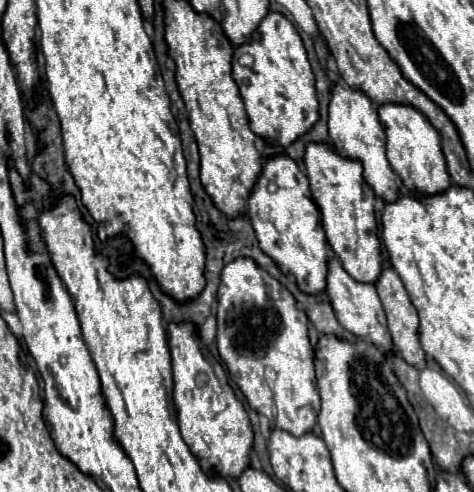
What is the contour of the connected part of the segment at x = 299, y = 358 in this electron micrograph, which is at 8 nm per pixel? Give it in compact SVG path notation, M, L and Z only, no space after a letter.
M235 259L221 271L221 283L217 291L217 349L227 363L231 379L239 385L249 405L263 413L273 429L289 431L291 435L303 435L313 431L319 413L319 389L315 385L313 371L313 347L309 343L305 311L297 309L293 295L277 283L263 267L257 267L253 259Z

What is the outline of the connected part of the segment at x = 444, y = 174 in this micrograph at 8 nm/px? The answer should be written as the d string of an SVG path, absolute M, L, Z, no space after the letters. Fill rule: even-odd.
M383 103L377 107L377 113L387 135L387 159L393 171L401 177L403 187L415 195L433 195L445 191L451 181L445 155L441 151L441 135L429 123L429 119L425 119L425 115L415 107L403 103Z

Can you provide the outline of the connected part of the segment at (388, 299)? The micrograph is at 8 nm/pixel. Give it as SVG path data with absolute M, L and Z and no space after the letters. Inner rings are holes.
M383 267L379 279L375 281L375 287L387 315L387 327L395 349L409 365L425 369L425 353L417 337L419 317L399 275L391 267Z

